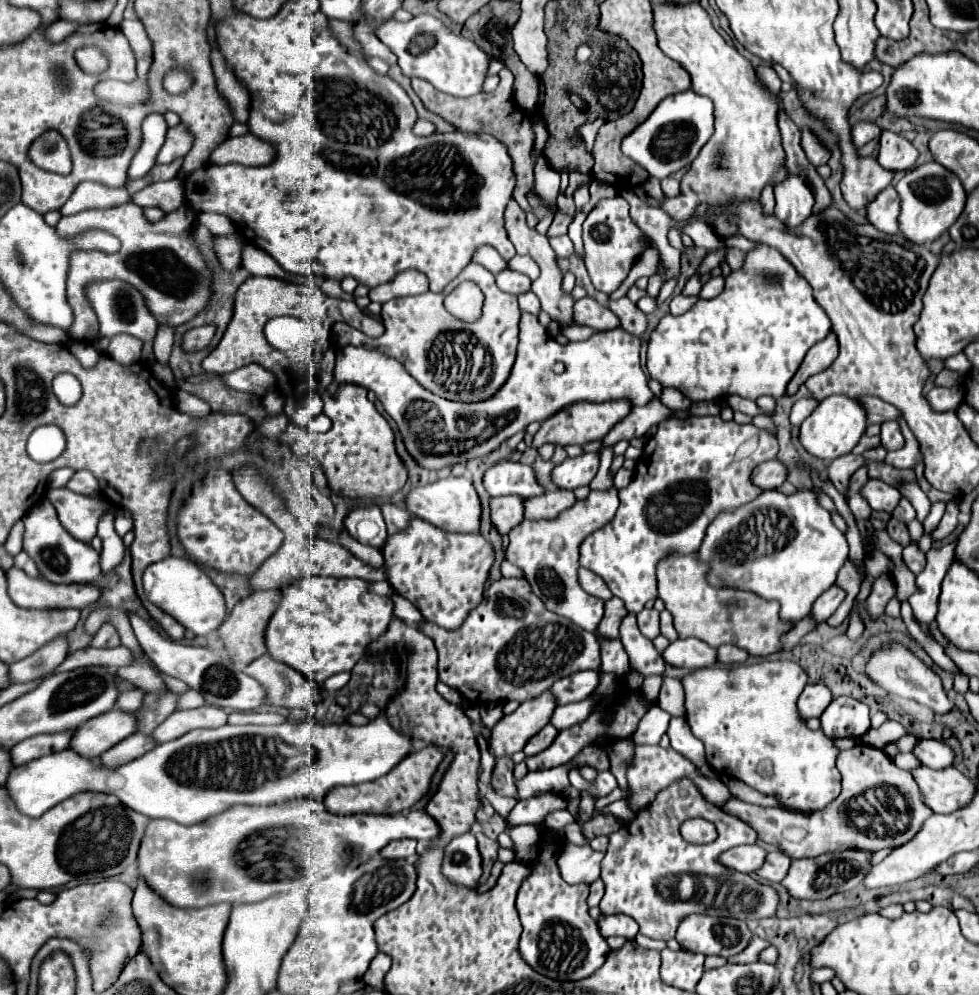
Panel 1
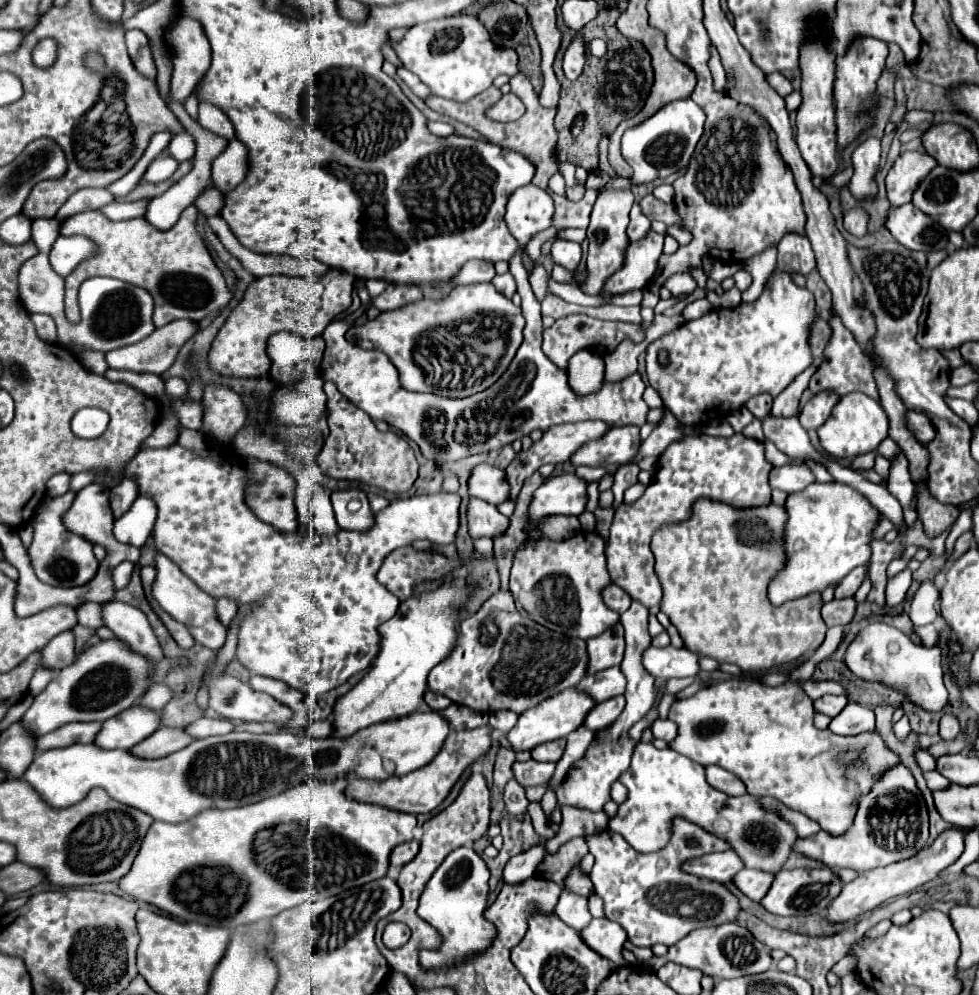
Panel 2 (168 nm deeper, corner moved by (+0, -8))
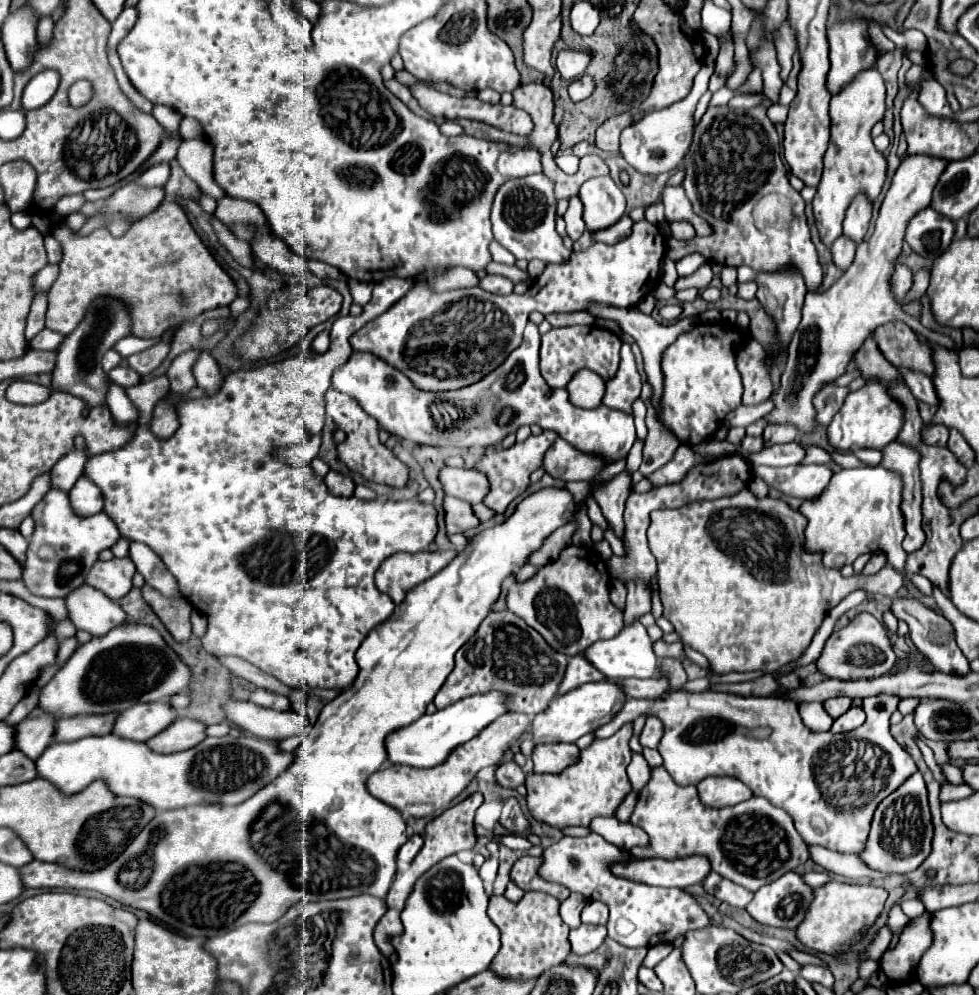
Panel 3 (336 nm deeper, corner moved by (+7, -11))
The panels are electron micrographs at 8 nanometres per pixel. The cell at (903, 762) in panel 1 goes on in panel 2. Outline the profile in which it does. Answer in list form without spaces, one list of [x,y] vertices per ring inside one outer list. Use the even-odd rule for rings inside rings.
[[[926,771],[924,775],[926,775],[928,787],[930,787],[932,791],[948,789],[948,787],[950,787],[950,781],[948,781],[948,779],[944,779],[944,777],[942,777],[942,773],[938,773],[938,771]]]

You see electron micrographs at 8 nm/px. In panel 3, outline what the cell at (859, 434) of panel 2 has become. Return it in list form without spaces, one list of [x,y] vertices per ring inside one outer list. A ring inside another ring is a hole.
[[[867,382],[861,390],[849,392],[845,398],[841,410],[833,416],[829,428],[827,428],[827,438],[829,444],[835,450],[853,450],[853,448],[875,448],[881,450],[885,444],[893,442],[901,430],[903,424],[903,410],[893,398],[885,392],[885,388],[877,382]]]

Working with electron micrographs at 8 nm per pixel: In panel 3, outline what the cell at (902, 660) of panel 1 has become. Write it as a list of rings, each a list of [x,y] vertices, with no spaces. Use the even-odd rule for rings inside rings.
[[[869,612],[859,614],[849,626],[833,632],[823,648],[823,654],[817,660],[817,670],[823,672],[829,678],[841,678],[841,680],[861,680],[861,678],[877,678],[881,674],[887,674],[897,656],[891,646],[891,640],[883,628],[883,624],[871,616]]]

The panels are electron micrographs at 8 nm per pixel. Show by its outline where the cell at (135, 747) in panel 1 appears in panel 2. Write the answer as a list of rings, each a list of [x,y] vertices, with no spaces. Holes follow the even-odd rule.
[[[160,727],[158,731],[154,731],[148,739],[140,741],[130,751],[142,759],[158,759],[158,757],[166,757],[178,749],[188,747],[192,741],[194,741],[194,737],[188,735],[184,727],[182,729]]]

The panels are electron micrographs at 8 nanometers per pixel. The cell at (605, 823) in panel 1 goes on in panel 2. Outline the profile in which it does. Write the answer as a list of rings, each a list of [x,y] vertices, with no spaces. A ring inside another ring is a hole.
[[[582,837],[570,839],[558,849],[558,853],[544,855],[544,859],[536,867],[536,875],[564,887],[564,881],[570,875],[570,869],[578,867],[586,853],[588,853],[588,845]]]

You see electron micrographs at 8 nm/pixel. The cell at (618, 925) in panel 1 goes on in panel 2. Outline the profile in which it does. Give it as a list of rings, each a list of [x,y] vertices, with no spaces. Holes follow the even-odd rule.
[[[592,919],[586,929],[580,931],[580,937],[588,947],[592,947],[602,957],[614,961],[618,967],[624,967],[626,961],[622,957],[622,945],[626,941],[624,929],[608,919]]]

